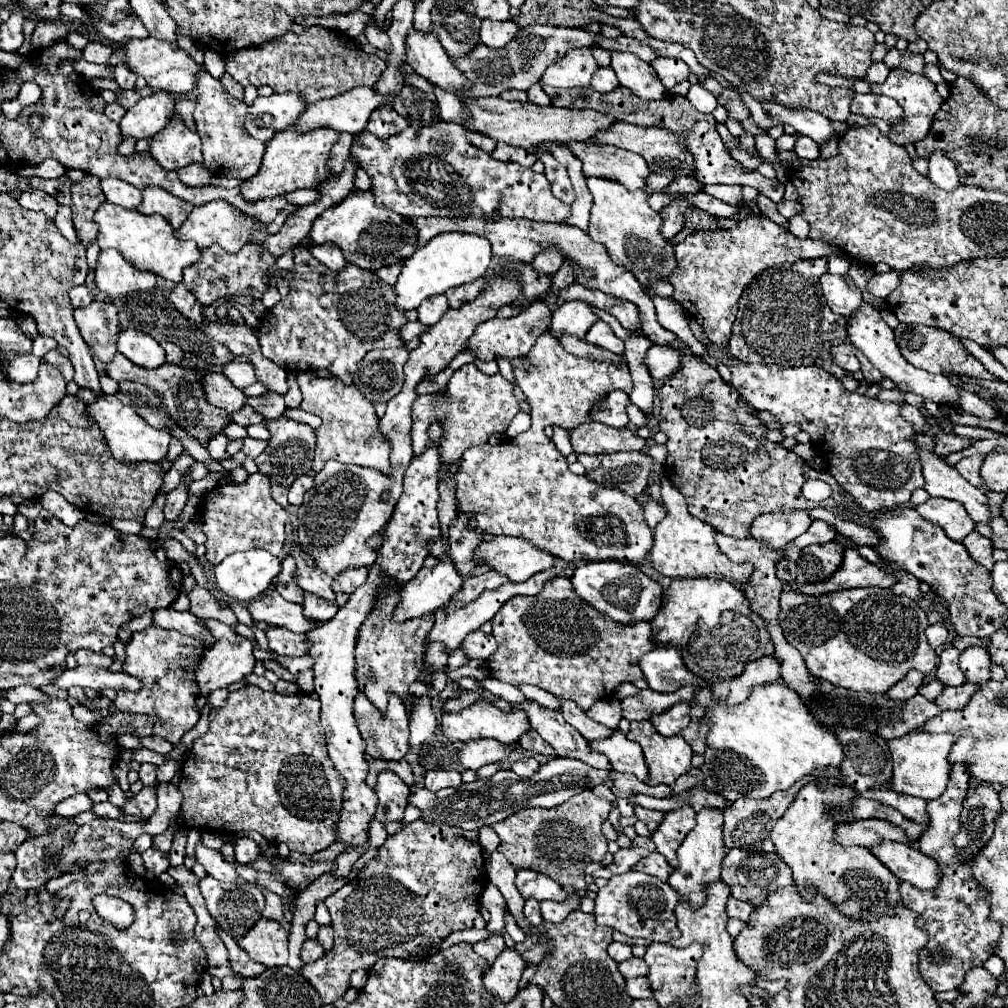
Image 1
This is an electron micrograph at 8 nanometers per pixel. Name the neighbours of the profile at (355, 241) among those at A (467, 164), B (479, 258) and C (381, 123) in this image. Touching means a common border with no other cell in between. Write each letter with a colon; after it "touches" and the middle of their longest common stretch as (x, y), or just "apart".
A: touches (385, 206)
B: touches (409, 256)
C: apart

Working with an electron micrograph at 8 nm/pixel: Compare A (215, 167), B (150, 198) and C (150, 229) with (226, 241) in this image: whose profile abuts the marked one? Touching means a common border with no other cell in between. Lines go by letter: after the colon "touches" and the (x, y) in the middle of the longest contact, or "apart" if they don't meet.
A: apart
B: touches (185, 220)
C: touches (186, 239)

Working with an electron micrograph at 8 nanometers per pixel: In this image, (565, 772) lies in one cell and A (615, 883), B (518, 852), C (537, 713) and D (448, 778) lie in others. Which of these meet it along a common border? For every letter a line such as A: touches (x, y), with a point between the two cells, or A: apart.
A: apart
B: touches (541, 806)
C: touches (583, 762)
D: touches (441, 788)

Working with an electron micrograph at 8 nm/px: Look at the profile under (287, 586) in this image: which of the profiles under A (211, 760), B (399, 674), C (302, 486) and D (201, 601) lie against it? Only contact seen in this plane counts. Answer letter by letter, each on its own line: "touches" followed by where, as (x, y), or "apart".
A: apart
B: apart
C: apart
D: apart

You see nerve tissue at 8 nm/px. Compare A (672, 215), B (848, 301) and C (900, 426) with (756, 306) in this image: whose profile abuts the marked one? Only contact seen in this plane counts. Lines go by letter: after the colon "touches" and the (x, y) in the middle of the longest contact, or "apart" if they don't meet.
A: apart
B: touches (825, 298)
C: touches (773, 363)

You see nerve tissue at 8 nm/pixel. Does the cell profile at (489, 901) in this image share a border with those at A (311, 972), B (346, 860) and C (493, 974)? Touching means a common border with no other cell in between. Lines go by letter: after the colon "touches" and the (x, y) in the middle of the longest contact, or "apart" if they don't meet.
A: touches (481, 892)
B: apart
C: apart

